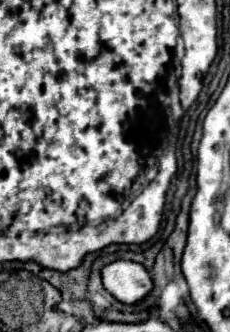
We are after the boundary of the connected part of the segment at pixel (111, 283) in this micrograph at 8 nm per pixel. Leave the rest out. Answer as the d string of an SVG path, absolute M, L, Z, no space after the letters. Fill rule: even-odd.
M116 260L102 268L104 288L122 304L142 302L154 288L150 272L138 262Z

